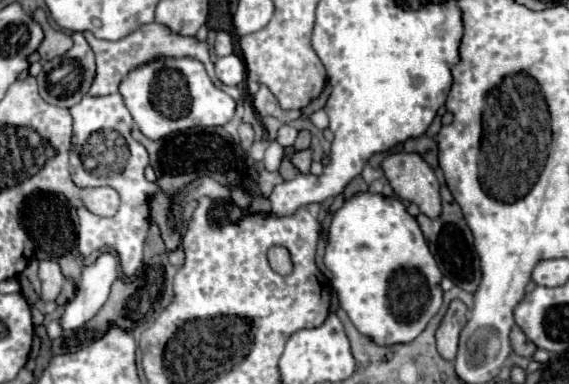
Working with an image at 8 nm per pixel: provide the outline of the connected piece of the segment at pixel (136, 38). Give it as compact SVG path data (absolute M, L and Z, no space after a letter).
M159 23L141 25L135 33L129 33L127 37L117 39L117 41L101 41L101 39L93 37L91 33L83 33L83 35L85 35L87 43L91 45L91 49L95 51L95 57L97 57L97 75L95 75L95 81L93 81L93 87L91 87L89 95L117 93L121 79L131 69L135 69L143 61L147 63L147 61L153 61L157 57L183 57L183 55L189 55L189 57L195 57L195 59L203 61L207 71L213 75L213 63L209 61L209 49L207 49L205 41L199 41L197 37L183 37L179 33L171 33L171 29L167 29L165 25L159 25Z

